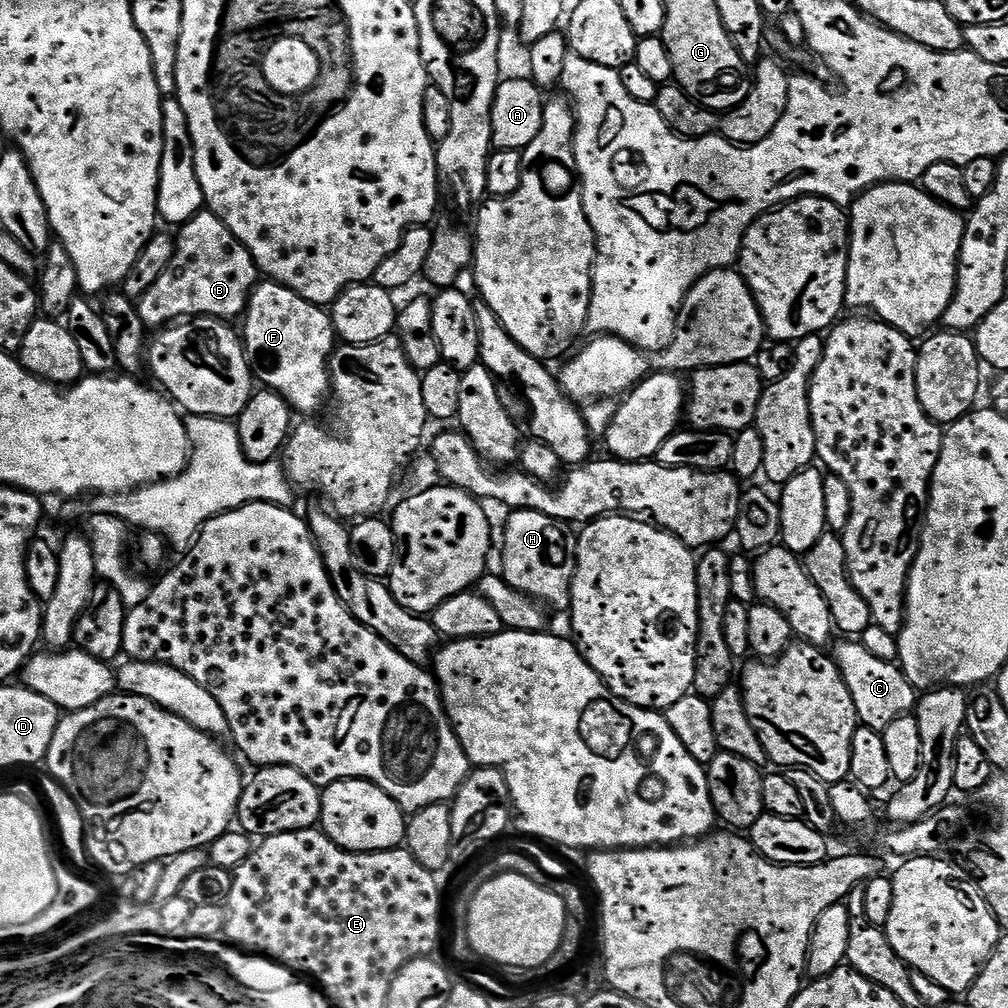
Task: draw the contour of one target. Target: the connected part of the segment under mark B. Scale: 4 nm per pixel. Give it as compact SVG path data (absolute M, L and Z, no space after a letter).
M202 210L179 229L176 253L162 278L146 290L138 302L140 317L152 330L160 330L185 318L235 321L248 311L248 299L258 283L258 269L250 250L210 211Z

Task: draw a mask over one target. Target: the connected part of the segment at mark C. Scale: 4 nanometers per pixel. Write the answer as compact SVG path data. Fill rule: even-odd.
M844 638L841 641L840 645L835 645L834 659L846 682L846 690L850 690L850 698L854 698L857 721L863 727L882 734L890 722L902 719L915 709L917 689L904 677L899 663L874 658L874 654L870 654L870 650L866 650L866 646L855 639Z

